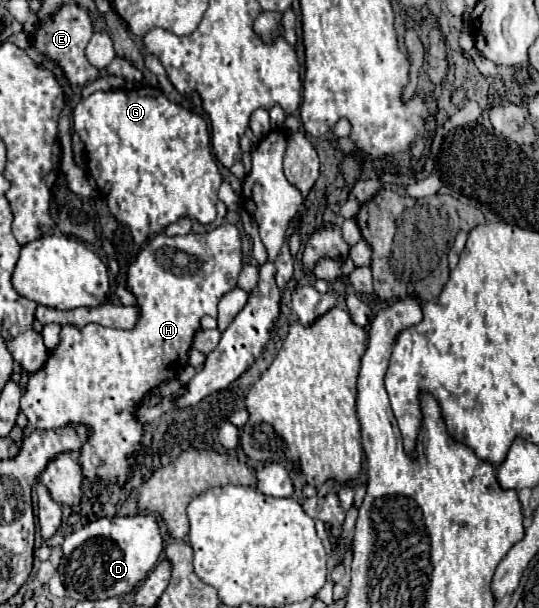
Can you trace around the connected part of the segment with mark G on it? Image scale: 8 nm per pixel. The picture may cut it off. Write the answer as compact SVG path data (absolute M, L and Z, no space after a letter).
M145 86L139 90L93 92L73 108L71 116L73 130L79 134L89 154L89 174L95 178L97 188L105 194L115 220L131 230L137 248L181 218L189 218L199 224L215 222L217 192L223 178L215 156L211 154L207 120L201 114L169 100L159 88Z

